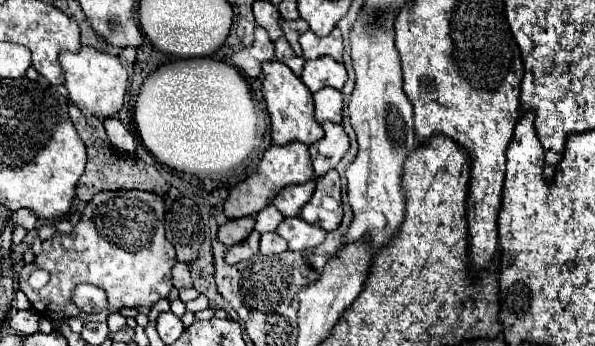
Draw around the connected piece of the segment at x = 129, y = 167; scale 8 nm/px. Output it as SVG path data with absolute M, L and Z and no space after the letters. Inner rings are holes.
M70 103L70 119L80 135L80 139L86 143L86 149L88 149L88 163L86 163L86 171L84 175L80 177L78 185L76 185L76 195L78 199L82 201L90 201L96 193L100 191L116 191L116 189L144 189L144 191L152 191L160 197L166 195L168 191L168 183L162 179L162 175L152 167L152 165L146 165L144 161L136 159L134 155L126 153L126 151L120 151L116 149L108 139L106 139L106 131L102 127L102 121L100 119L86 119L72 103Z

